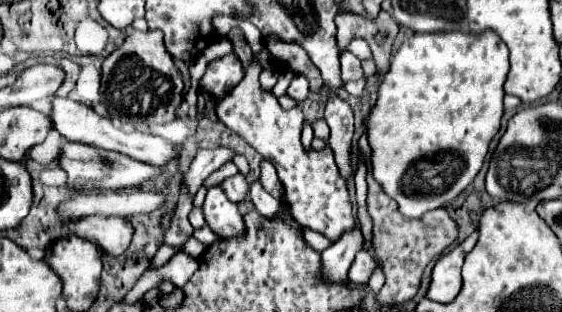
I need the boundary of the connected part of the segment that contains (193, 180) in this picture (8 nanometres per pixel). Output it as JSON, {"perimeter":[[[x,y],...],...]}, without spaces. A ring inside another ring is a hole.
{"perimeter":[[[218,147],[218,149],[198,149],[194,161],[190,163],[188,173],[182,179],[182,185],[186,187],[188,195],[196,195],[196,191],[202,187],[204,179],[212,171],[222,167],[226,161],[232,161],[234,155],[236,155],[234,151],[224,149],[224,147]]]}

